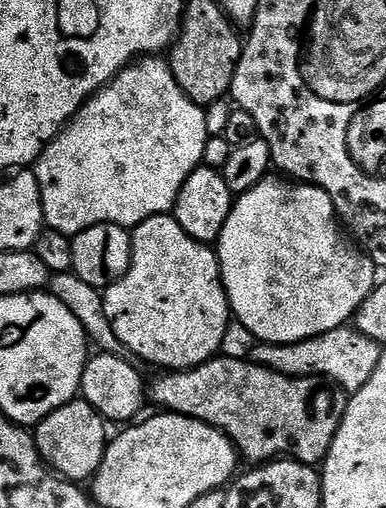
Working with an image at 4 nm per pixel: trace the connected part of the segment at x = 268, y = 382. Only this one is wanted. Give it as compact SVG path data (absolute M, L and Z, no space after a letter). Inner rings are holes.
M215 356L191 370L163 373L163 378L156 379L151 386L149 383L149 401L151 398L163 411L183 414L222 430L234 443L234 449L250 464L261 464L283 456L313 467L325 462L346 410L347 399L340 393L339 387L321 376L292 378L289 374L269 370L254 360L245 362L242 358L222 357Z

